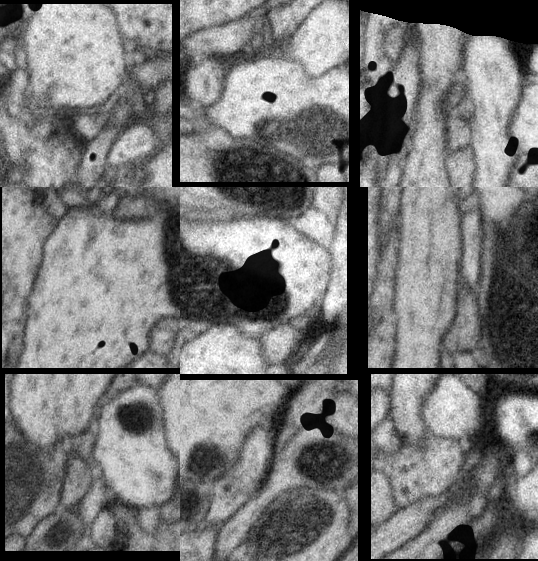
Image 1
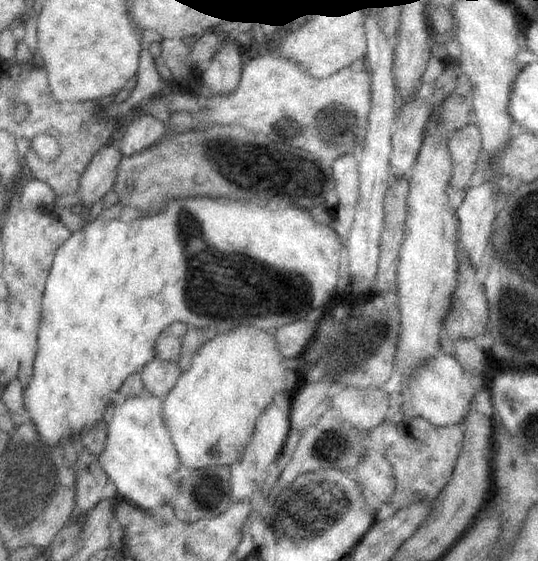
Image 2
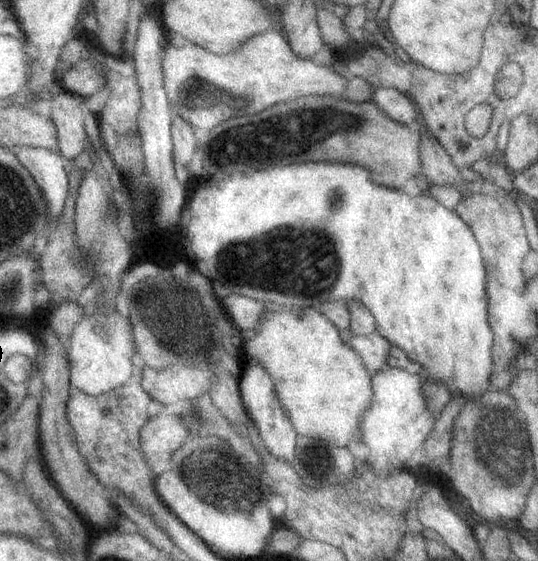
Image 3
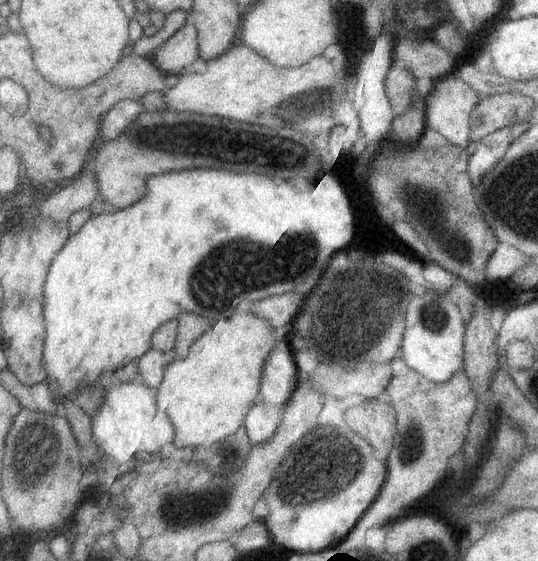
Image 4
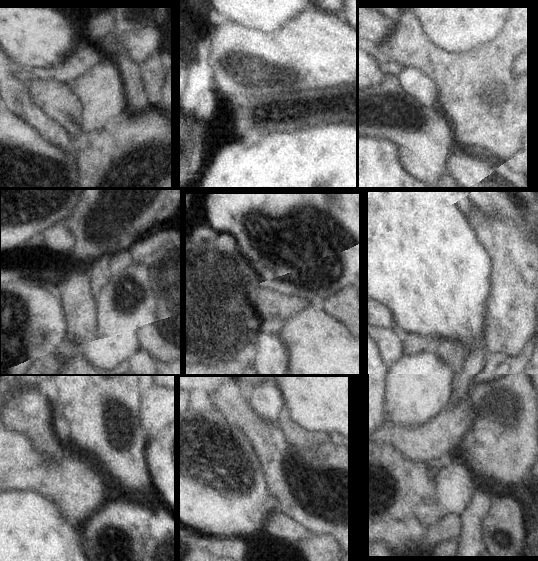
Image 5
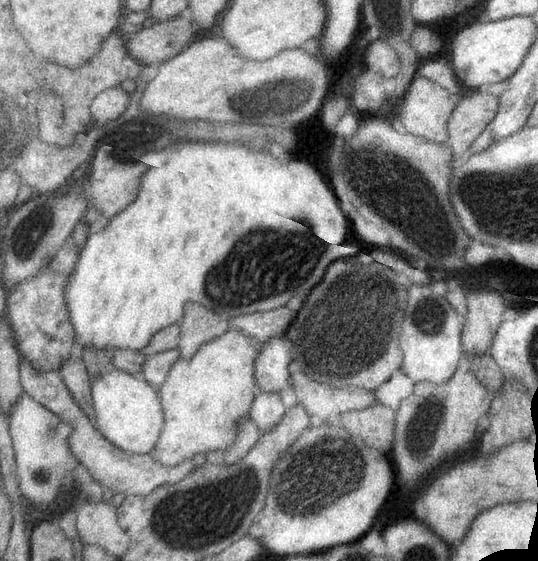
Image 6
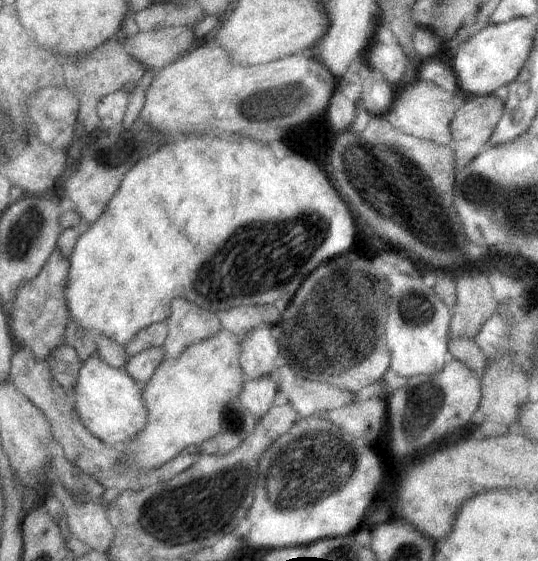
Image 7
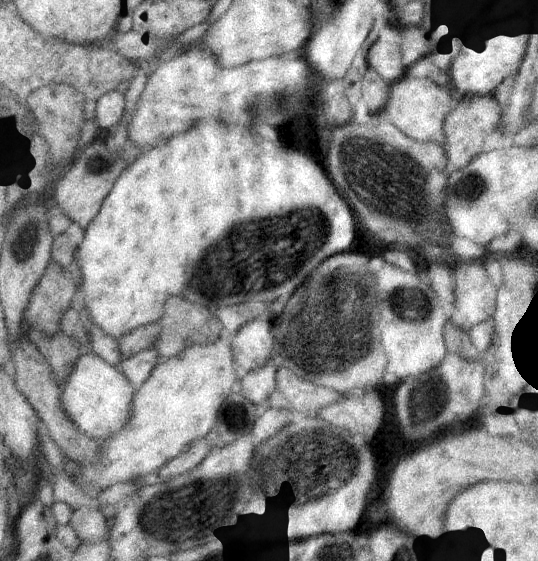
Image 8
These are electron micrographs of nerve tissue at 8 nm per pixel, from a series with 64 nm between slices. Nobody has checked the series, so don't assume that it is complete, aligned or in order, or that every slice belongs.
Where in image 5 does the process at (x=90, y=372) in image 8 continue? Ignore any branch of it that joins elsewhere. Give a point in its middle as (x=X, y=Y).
(x=418, y=387)

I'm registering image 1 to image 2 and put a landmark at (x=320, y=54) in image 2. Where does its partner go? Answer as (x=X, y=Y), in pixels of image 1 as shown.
(x=304, y=57)

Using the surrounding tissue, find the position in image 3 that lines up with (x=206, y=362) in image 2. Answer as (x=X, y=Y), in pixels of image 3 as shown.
(x=320, y=334)

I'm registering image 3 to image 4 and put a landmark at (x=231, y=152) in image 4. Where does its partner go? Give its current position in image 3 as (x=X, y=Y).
(x=292, y=140)

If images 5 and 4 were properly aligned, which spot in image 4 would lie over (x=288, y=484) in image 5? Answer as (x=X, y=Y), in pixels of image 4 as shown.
(x=240, y=495)

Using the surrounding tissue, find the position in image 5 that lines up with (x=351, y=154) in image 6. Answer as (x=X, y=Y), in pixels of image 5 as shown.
(x=187, y=129)

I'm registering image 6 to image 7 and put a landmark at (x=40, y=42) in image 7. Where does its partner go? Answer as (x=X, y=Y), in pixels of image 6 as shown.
(x=31, y=38)

